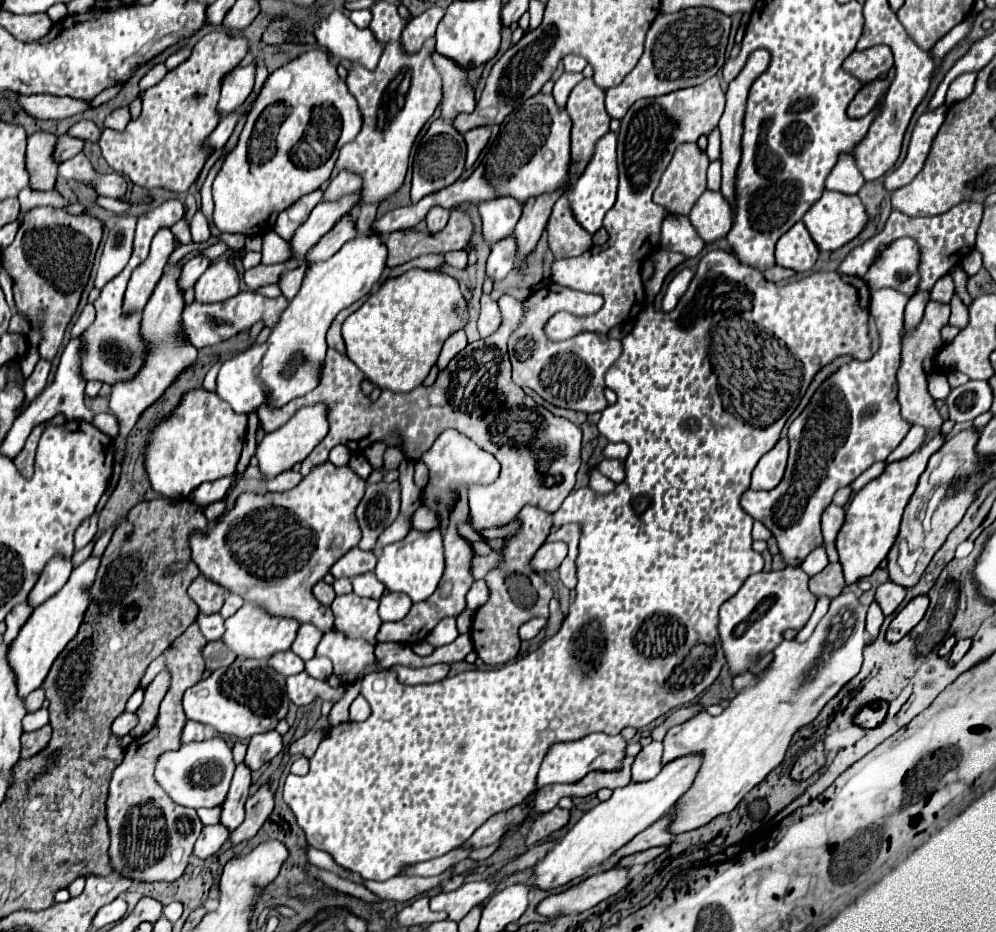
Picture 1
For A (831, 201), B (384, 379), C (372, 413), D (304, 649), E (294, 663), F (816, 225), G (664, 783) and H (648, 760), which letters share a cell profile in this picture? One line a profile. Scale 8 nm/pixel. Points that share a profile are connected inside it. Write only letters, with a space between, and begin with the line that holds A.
A F
B
C
D
E
G
H

